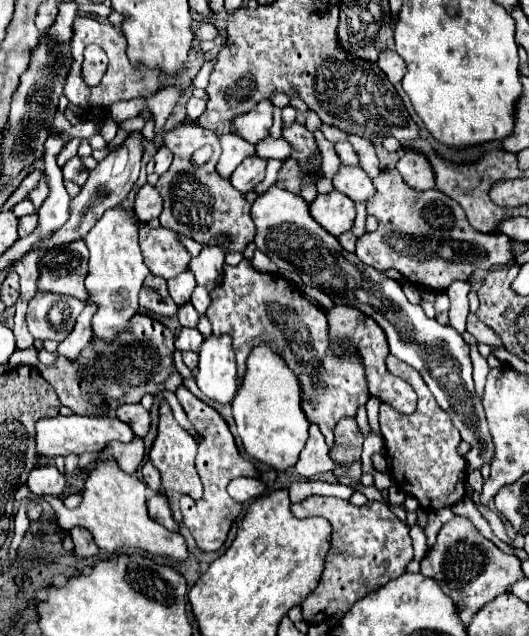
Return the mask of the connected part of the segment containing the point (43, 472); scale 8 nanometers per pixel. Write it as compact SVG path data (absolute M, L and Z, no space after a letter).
M37 466L31 470L27 486L35 496L61 496L67 480L55 466Z

